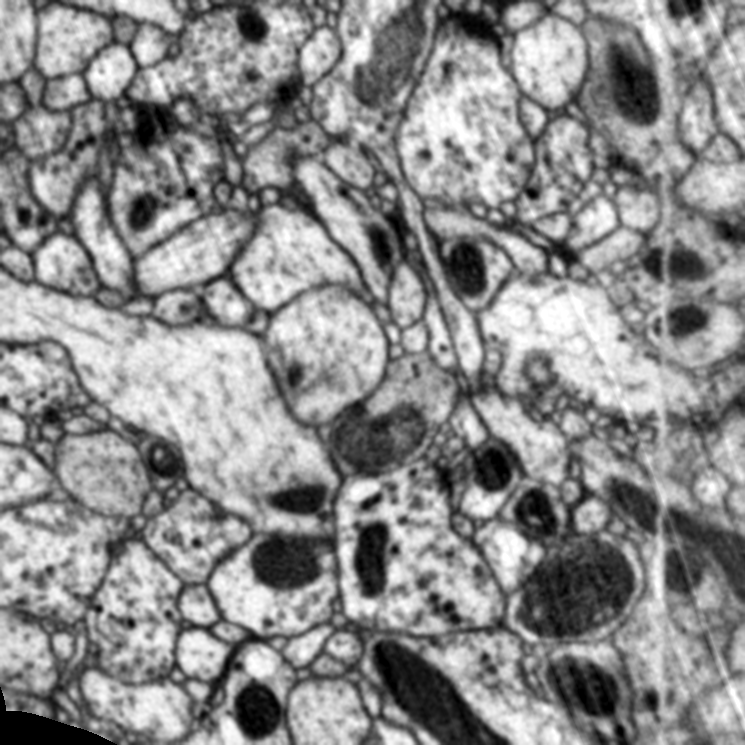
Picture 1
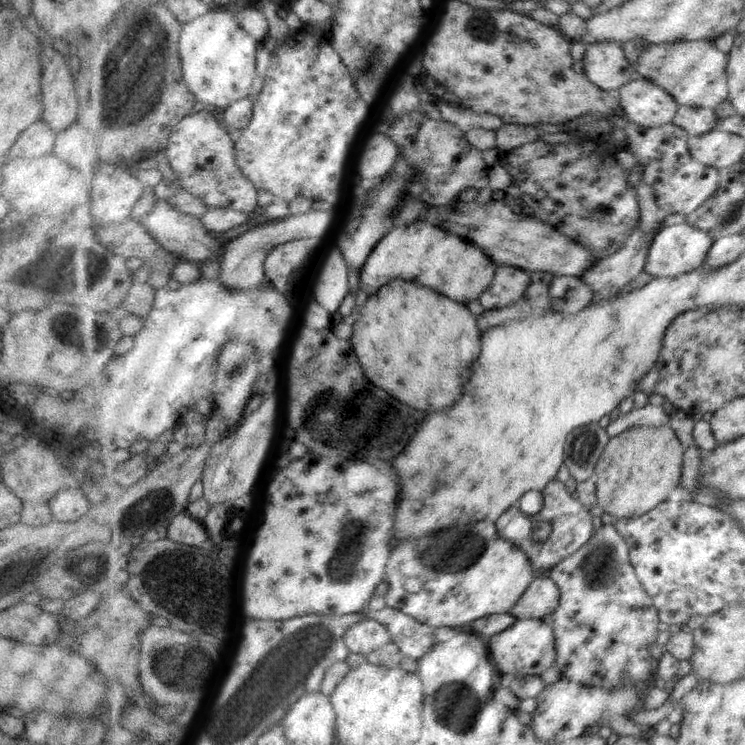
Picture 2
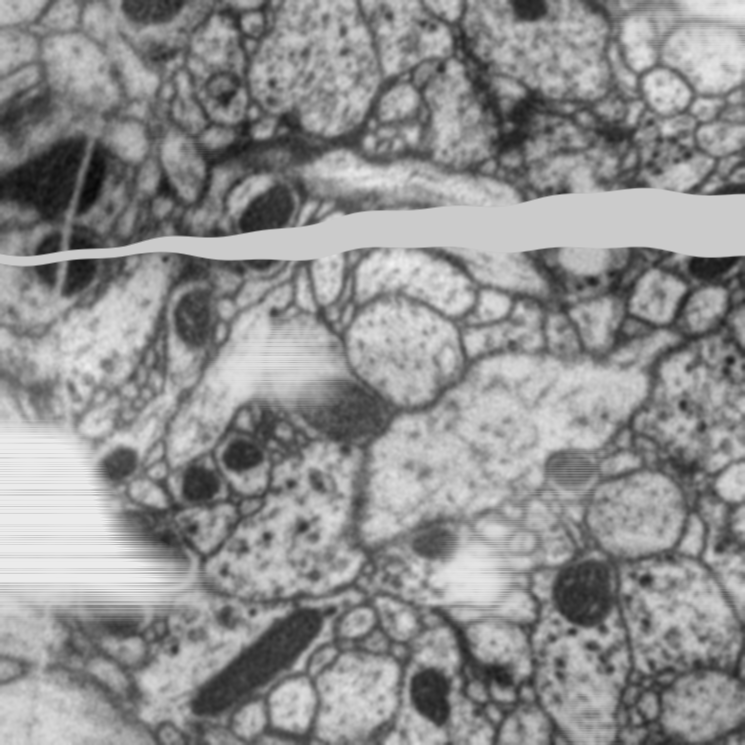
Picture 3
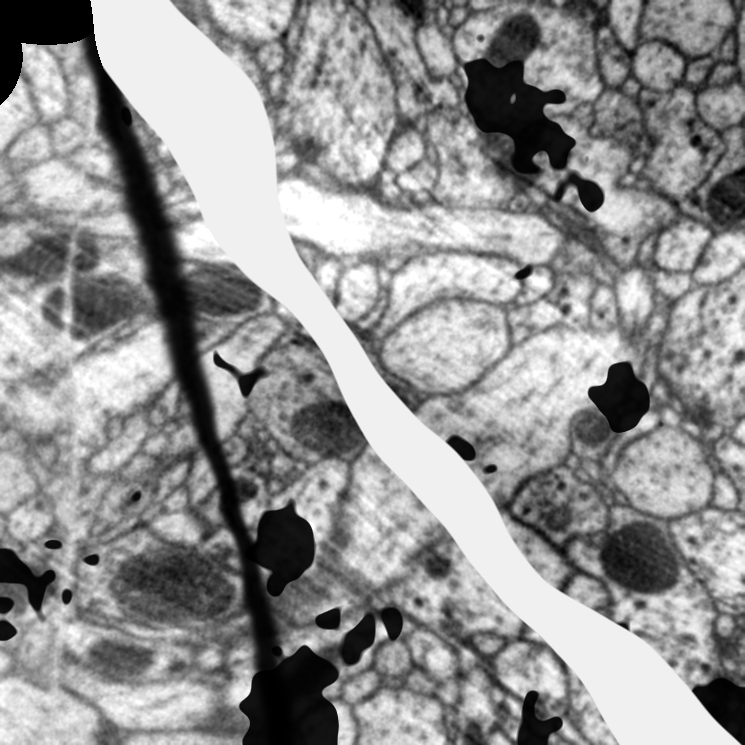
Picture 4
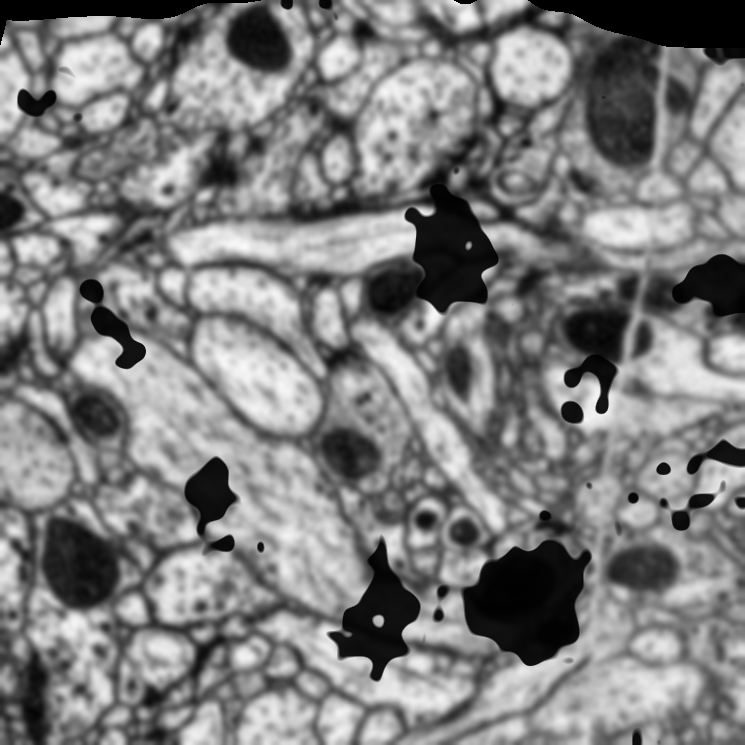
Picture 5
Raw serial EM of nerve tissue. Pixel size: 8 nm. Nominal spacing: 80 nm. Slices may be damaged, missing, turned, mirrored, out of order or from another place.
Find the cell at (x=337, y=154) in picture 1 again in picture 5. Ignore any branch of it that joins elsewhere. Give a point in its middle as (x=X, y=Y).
(x=334, y=155)

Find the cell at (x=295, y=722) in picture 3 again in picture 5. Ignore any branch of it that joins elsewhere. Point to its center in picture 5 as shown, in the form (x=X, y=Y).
(x=337, y=721)

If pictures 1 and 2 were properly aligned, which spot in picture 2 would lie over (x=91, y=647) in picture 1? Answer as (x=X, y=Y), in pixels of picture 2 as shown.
(x=647, y=645)

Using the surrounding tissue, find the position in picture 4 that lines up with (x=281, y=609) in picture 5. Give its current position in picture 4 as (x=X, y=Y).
(x=400, y=599)

